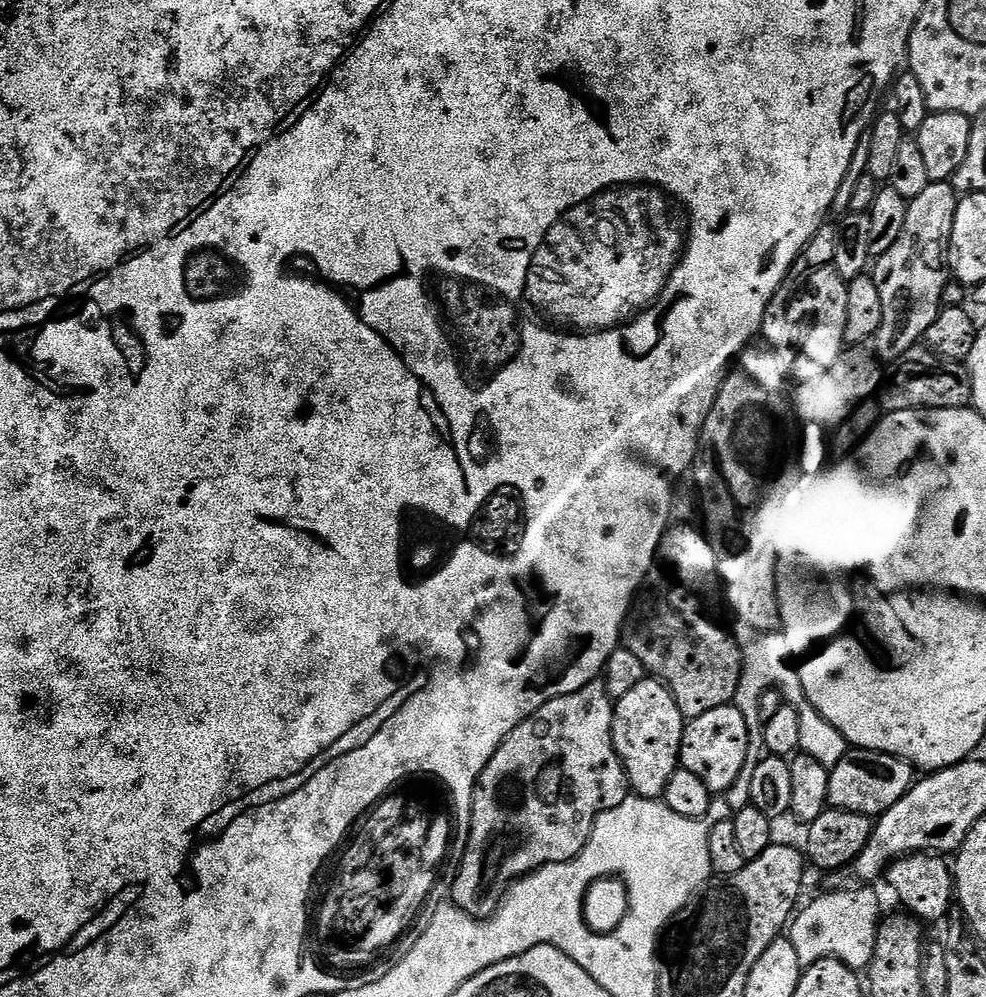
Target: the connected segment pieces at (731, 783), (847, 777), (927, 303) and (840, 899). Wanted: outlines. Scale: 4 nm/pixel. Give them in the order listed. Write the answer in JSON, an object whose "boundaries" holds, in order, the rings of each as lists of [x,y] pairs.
{"boundaries":[[[[734,706],[715,708],[705,716],[687,721],[680,747],[679,767],[690,770],[690,774],[700,778],[712,793],[728,794],[724,792],[730,791],[739,782],[740,775],[742,780],[749,767],[748,743],[750,737],[744,715]]],[[[852,750],[842,758],[842,762],[829,771],[828,777],[830,778],[828,802],[832,808],[862,814],[869,818],[879,818],[886,810],[890,810],[890,806],[894,806],[894,802],[901,800],[912,789],[914,769],[911,764],[899,760],[897,756]]],[[[951,183],[928,184],[918,198],[908,201],[902,238],[898,238],[898,242],[894,242],[886,254],[879,256],[871,269],[870,275],[882,297],[882,326],[874,341],[875,355],[881,361],[903,361],[911,353],[908,351],[923,341],[930,326],[934,326],[940,316],[940,299],[944,296],[948,280],[950,284],[948,251],[959,201],[960,196]]],[[[855,887],[849,892],[830,892],[820,896],[808,905],[805,903],[795,913],[790,924],[790,939],[802,966],[823,960],[837,960],[853,970],[866,970],[871,966],[876,935],[880,933],[882,923],[880,896],[875,887]]]]}

